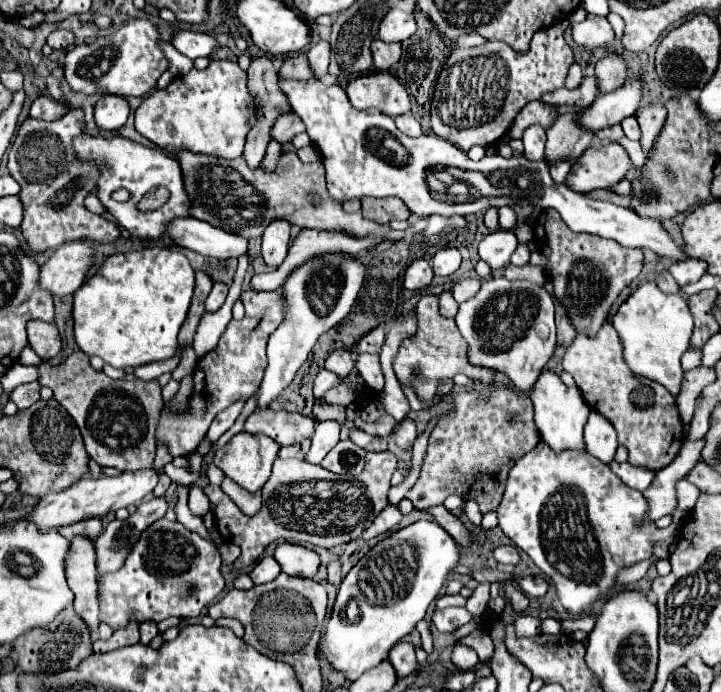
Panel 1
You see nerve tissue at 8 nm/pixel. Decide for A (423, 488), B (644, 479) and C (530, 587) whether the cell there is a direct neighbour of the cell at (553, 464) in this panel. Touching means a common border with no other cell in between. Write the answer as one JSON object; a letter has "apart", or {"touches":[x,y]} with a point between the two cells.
{"A":{"touches":[511,468]},"B":{"touches":[623,481]},"C":{"touches":[546,578]}}

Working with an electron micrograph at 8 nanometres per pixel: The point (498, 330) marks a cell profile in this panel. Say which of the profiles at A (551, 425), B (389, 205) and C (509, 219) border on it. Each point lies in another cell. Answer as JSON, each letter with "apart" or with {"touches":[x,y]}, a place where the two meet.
{"A":{"touches":[536,380]},"B":"apart","C":"apart"}

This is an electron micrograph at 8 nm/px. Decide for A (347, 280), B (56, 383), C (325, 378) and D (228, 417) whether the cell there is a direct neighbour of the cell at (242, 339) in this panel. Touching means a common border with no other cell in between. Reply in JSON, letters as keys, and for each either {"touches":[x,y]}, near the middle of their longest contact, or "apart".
{"A":{"touches":[269,337]},"B":{"touches":[157,423]},"C":"apart","D":{"touches":[219,412]}}

